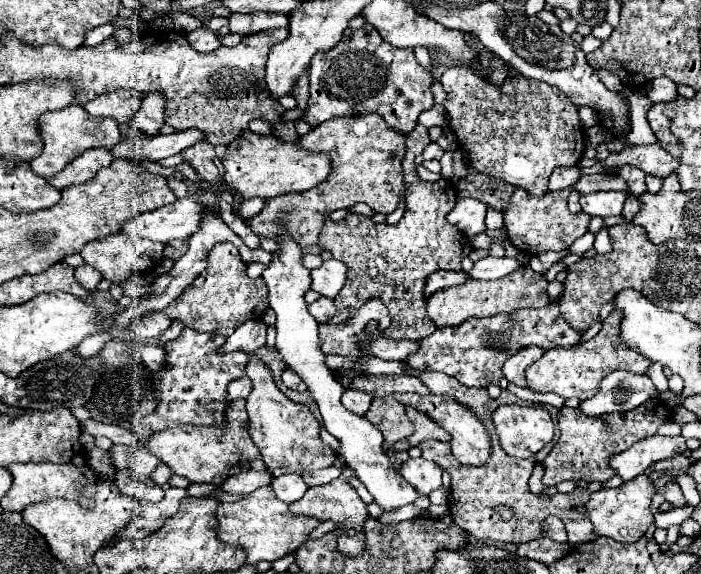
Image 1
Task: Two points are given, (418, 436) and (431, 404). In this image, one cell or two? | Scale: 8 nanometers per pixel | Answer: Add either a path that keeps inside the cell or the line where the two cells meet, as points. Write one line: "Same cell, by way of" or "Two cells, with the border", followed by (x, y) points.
Two cells, with the border (407, 406), (424, 411), (433, 421), (438, 423), (438, 426), (443, 427), (451, 435), (451, 442), (449, 443)

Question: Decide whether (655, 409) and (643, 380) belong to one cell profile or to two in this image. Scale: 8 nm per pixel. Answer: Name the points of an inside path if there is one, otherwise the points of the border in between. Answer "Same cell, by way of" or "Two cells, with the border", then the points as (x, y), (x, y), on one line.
Two cells, with the border (578, 408), (589, 417), (600, 417), (611, 413), (630, 411), (635, 407), (640, 407), (643, 403), (649, 402), (651, 399), (661, 397)

